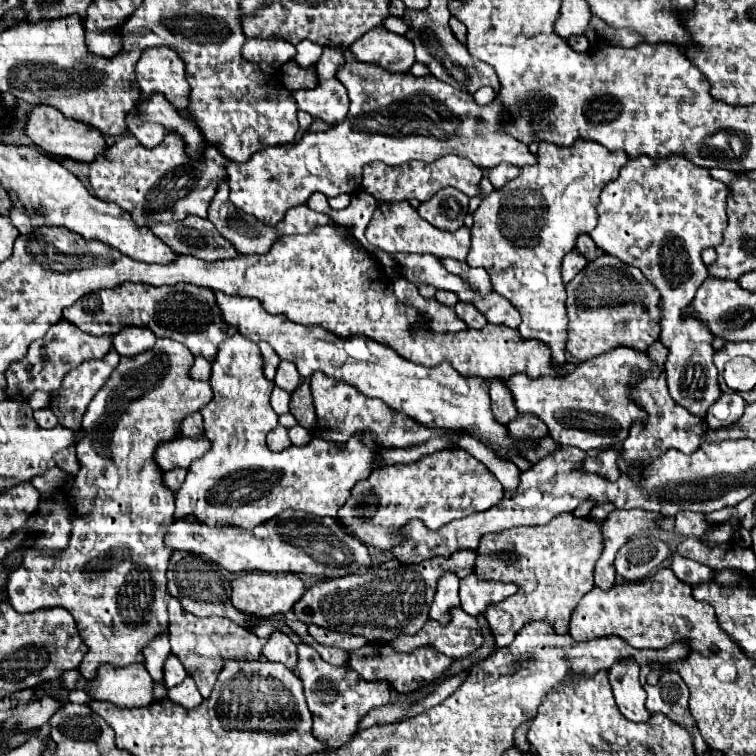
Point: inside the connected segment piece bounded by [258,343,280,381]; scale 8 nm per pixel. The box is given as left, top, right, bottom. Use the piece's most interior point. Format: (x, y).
(271, 360)

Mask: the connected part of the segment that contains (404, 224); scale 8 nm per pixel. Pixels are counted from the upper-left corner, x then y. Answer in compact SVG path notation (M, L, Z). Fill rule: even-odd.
M398 201L390 205L378 205L366 229L366 239L374 247L388 253L430 253L440 259L452 257L452 259L464 261L470 247L470 229L460 227L456 233L440 231L432 227L428 221L424 221L408 201Z

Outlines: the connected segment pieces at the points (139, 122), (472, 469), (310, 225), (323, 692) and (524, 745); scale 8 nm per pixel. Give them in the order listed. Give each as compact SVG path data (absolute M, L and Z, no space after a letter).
M154 93L154 97L150 97L148 101L138 101L134 111L130 111L130 115L126 117L126 123L128 123L128 131L148 149L160 145L162 137L166 137L168 133L178 133L184 139L184 143L186 143L186 155L188 157L192 157L192 159L202 159L204 157L206 143L204 143L200 131L188 119L182 119L178 115L178 111L172 109L172 105L160 93Z
M462 449L436 451L432 455L420 457L420 461L416 461L416 463L384 465L380 469L374 469L368 479L358 481L352 487L350 499L338 509L338 521L344 527L348 527L362 543L372 545L382 551L390 551L392 547L400 545L400 541L404 541L404 535L400 529L406 527L408 521L412 521L412 519L420 519L428 529L434 531L454 519L462 519L472 513L486 511L502 499L504 499L504 487L500 485L500 481L470 453L466 453Z
M298 205L292 207L286 217L280 221L280 225L276 225L278 231L282 231L284 235L292 235L292 233L310 233L314 227L318 225L332 225L338 231L344 231L346 235L350 235L352 231L348 227L338 227L332 223L332 219L324 213L316 213L312 211L308 205Z
M298 645L296 673L302 679L306 703L312 713L312 733L318 737L318 741L326 743L326 751L336 751L344 743L352 741L352 735L358 733L358 725L366 713L390 701L390 687L386 681L364 681L348 665L334 667L326 663L310 645Z
M532 719L524 721L524 725L520 725L520 729L516 729L516 733L514 733L516 749L520 749L520 751L524 751L524 753L528 753L528 749L530 749L530 745L528 745L528 739L526 739L526 733L528 733L528 725L530 725L530 723L532 723Z

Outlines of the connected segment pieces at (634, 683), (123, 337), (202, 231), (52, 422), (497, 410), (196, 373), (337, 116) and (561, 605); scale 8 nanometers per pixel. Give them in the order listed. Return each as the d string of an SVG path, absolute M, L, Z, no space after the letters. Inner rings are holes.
M620 661L620 665L612 665L608 673L620 713L630 721L644 723L650 719L650 713L644 707L644 689L638 681L638 669L636 661L628 661L628 665Z
M126 327L116 337L112 337L112 345L122 357L136 357L140 353L146 353L154 343L154 333L142 327Z
M186 217L184 221L148 225L172 251L178 255L194 255L204 261L218 261L236 257L236 249L226 241L216 227L202 217Z
M38 409L38 411L34 411L34 419L36 419L36 423L42 429L52 429L52 427L58 425L56 415L52 413L52 409Z
M500 379L490 381L490 399L492 399L492 413L494 413L496 421L500 421L502 425L506 425L508 421L512 421L518 415L514 399L512 399L510 391L504 389L504 383Z
M196 357L192 369L190 369L192 379L200 379L200 381L208 381L210 379L210 361L204 361L204 357Z
M324 49L320 61L316 63L318 71L318 87L308 91L294 91L294 99L298 109L328 121L332 125L344 121L348 115L348 95L346 87L336 79L336 71L344 65L344 57L340 49Z
M564 513L542 527L512 527L482 537L478 545L480 557L476 563L476 575L484 581L506 581L520 587L520 591L508 597L502 607L492 605L484 613L498 649L510 645L512 637L516 637L516 633L532 621L546 621L558 633L568 633L572 609L576 609L578 601L594 587L592 571L602 549L600 529L602 525L588 517L578 519ZM496 551L514 551L518 553L518 561L510 563L494 559L492 553Z

